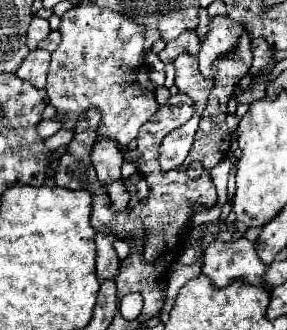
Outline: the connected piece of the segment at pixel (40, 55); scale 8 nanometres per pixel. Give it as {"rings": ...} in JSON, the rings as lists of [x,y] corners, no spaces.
{"rings":[[[35,49],[31,51],[25,61],[21,63],[21,67],[17,69],[17,77],[23,81],[29,81],[33,87],[43,89],[45,87],[45,79],[47,79],[47,67],[49,67],[49,55],[47,51]]]}

